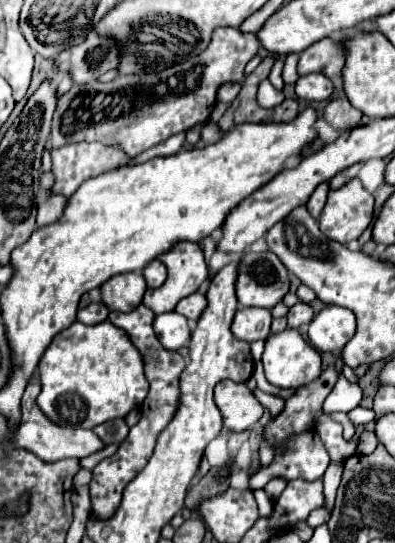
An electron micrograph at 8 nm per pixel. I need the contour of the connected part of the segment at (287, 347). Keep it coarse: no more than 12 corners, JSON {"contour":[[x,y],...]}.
{"contour":[[295,329],[265,341],[267,381],[299,389],[323,371]]}

